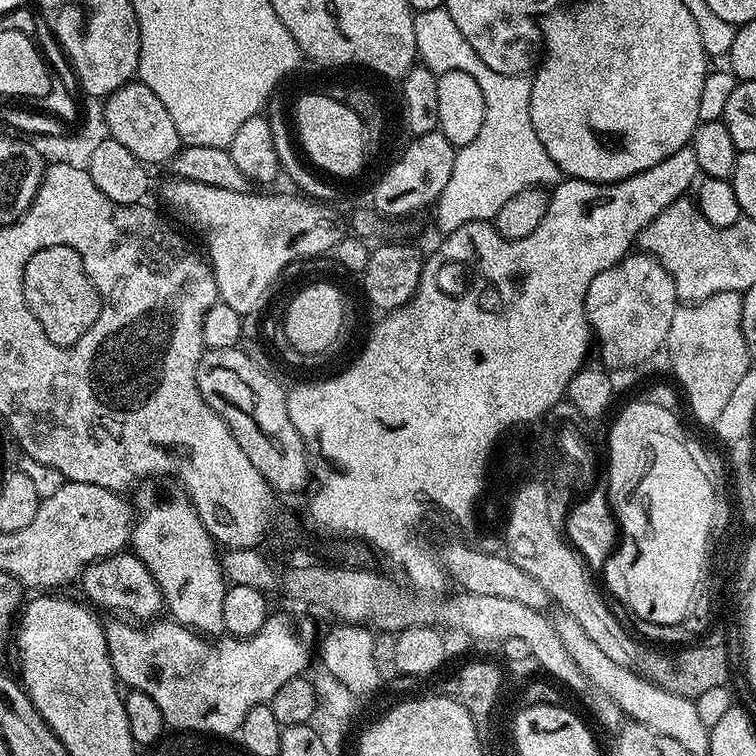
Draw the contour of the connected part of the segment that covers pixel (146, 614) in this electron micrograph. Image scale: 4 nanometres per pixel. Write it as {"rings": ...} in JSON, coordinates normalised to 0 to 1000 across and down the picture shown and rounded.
{"rings":[[[169,728],[114,747],[103,772],[104,776],[111,776],[112,786],[123,794],[120,798],[128,806],[139,804],[148,810],[143,812],[152,812],[175,823],[200,823],[213,813],[217,804],[217,788],[212,784],[209,770],[204,770],[198,754],[193,754],[189,743]]]}

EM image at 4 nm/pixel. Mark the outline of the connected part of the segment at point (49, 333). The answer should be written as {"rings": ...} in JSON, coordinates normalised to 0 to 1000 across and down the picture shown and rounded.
{"rings":[[[66,325],[58,331],[50,331],[49,336],[34,349],[30,357],[30,393],[34,402],[44,410],[50,421],[57,440],[66,452],[71,452],[79,460],[90,460],[97,456],[124,429],[134,409],[134,394],[123,370],[114,362],[111,340],[93,325]]]}

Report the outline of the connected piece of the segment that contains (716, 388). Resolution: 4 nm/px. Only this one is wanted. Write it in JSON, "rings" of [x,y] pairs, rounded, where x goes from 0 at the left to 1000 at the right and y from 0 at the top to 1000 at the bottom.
{"rings":[[[978,386],[944,389],[922,402],[896,406],[892,426],[886,426],[881,467],[889,475],[893,507],[902,515],[903,528],[910,528],[910,540],[926,561],[946,562],[966,521],[988,492],[991,470],[989,454],[981,442],[983,398]]]}

